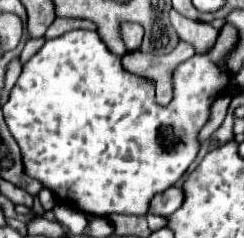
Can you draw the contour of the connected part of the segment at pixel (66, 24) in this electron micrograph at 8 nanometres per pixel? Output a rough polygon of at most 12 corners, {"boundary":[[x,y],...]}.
{"boundary":[[56,18],[44,33],[52,39],[73,29],[93,29],[87,19]]}

